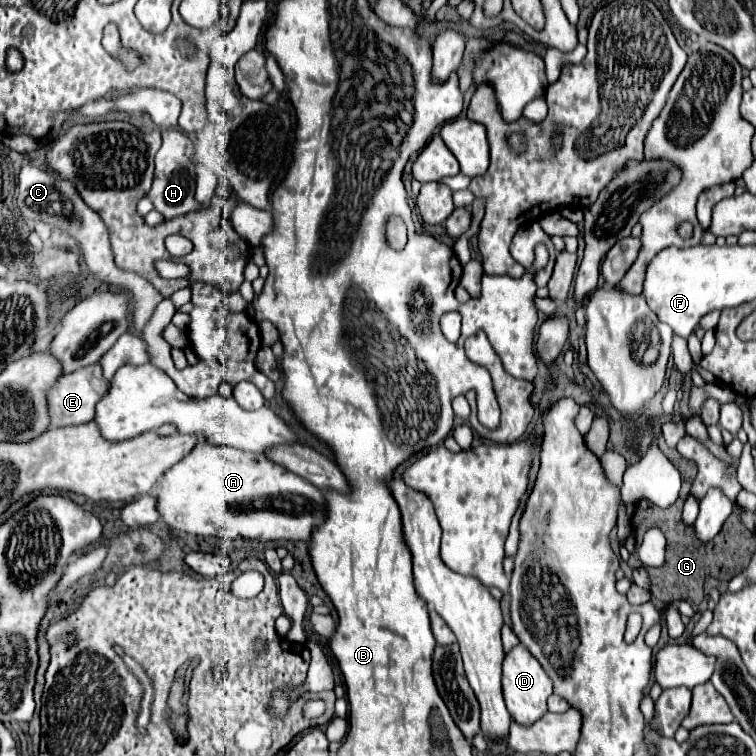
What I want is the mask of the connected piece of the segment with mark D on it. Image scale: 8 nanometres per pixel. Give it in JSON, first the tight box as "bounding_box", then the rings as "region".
{"bounding_box":[502,643,552,725],"region":[[[518,643],[508,653],[504,653],[502,693],[504,693],[504,701],[512,719],[522,725],[532,725],[532,721],[538,721],[548,711],[546,699],[552,695],[552,681],[546,675],[546,671],[540,667],[536,657],[522,643]]]}

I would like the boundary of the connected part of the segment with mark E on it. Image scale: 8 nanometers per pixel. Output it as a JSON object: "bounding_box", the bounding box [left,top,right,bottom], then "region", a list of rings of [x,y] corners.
{"bounding_box":[48,365,108,427],"region":[[[90,365],[84,369],[78,369],[76,373],[62,375],[52,389],[48,389],[48,413],[50,413],[50,427],[68,427],[68,425],[80,425],[88,423],[94,417],[94,405],[104,397],[104,391],[108,391],[108,381],[104,381],[100,365]]]}

